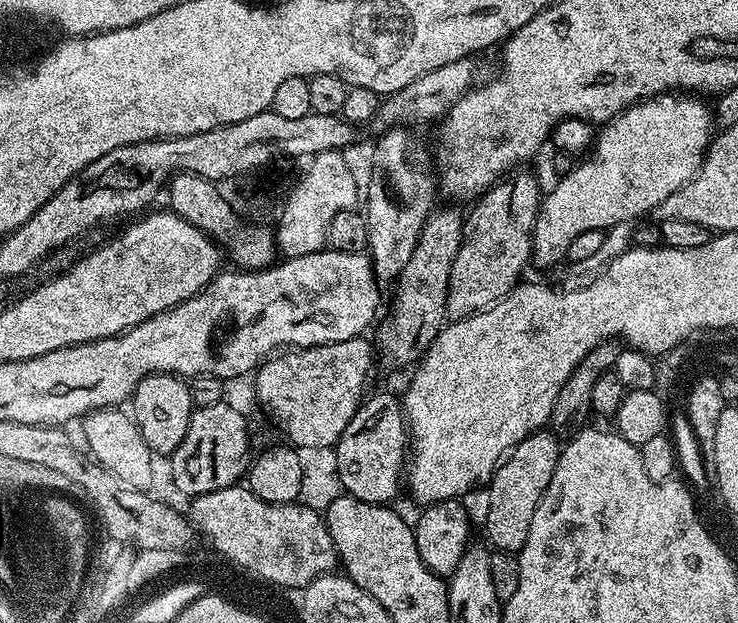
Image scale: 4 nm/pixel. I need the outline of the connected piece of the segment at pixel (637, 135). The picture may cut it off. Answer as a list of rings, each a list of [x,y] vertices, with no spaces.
[[[665,94],[663,96],[654,96],[647,100],[642,100],[638,104],[627,108],[625,112],[620,112],[613,120],[608,121],[599,129],[598,135],[595,137],[594,143],[590,151],[570,170],[570,174],[559,177],[555,181],[556,185],[552,189],[543,193],[540,201],[540,209],[536,215],[534,228],[532,230],[532,258],[531,263],[537,264],[540,268],[552,268],[561,259],[567,257],[570,250],[570,242],[574,242],[574,238],[578,238],[578,234],[582,234],[585,230],[606,230],[610,226],[614,226],[618,222],[636,222],[647,214],[655,213],[656,208],[662,202],[666,202],[666,198],[670,198],[670,194],[674,194],[674,190],[678,190],[686,182],[690,182],[696,177],[696,171],[702,166],[704,156],[708,152],[708,145],[712,143],[714,135],[714,112],[711,107],[708,108],[703,104],[703,99],[697,98],[692,94]]]

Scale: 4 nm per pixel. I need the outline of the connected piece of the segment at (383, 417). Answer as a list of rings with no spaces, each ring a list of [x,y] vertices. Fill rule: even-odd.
[[[380,392],[377,396],[371,396],[369,395],[360,405],[334,447],[337,456],[338,478],[341,479],[341,486],[347,495],[371,504],[388,504],[399,494],[400,488],[402,492],[402,473],[406,468],[406,453],[410,448],[410,437],[401,397],[391,396],[388,392]]]

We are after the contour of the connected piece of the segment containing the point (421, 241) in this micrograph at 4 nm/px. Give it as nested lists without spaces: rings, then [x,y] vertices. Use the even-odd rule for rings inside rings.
[[[456,206],[444,207],[448,208],[437,207],[422,226],[414,254],[410,254],[410,262],[406,262],[395,281],[396,297],[392,300],[392,313],[384,321],[379,321],[380,329],[379,324],[375,329],[374,344],[379,359],[384,359],[392,368],[400,368],[403,364],[415,365],[446,323],[450,270],[462,242],[465,213],[459,212]]]

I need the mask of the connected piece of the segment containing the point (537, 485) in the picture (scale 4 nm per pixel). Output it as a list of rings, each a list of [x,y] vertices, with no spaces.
[[[551,431],[535,432],[513,448],[496,469],[486,488],[488,513],[484,516],[487,543],[495,551],[519,554],[522,546],[526,546],[526,534],[530,534],[534,510],[538,510],[538,502],[542,494],[546,494],[546,486],[550,486],[550,478],[554,478],[554,466],[558,466],[561,447],[561,441]]]

